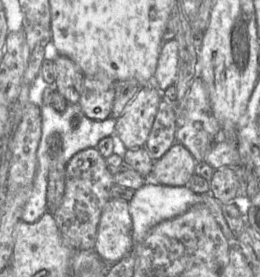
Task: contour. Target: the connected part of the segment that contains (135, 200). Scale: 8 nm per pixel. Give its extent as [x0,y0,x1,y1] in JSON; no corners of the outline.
[129,180,237,246]

